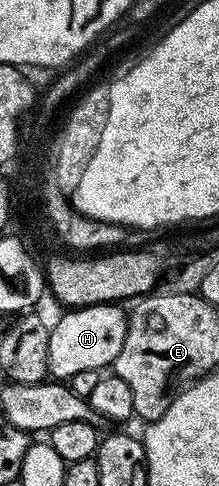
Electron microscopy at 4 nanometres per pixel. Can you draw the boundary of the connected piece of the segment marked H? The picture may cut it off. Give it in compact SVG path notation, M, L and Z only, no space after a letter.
M119 304L85 305L73 308L57 325L51 326L48 334L50 355L48 371L53 378L71 379L78 371L104 371L106 367L115 366L118 351L122 351L122 343L126 343L129 314L124 313Z

